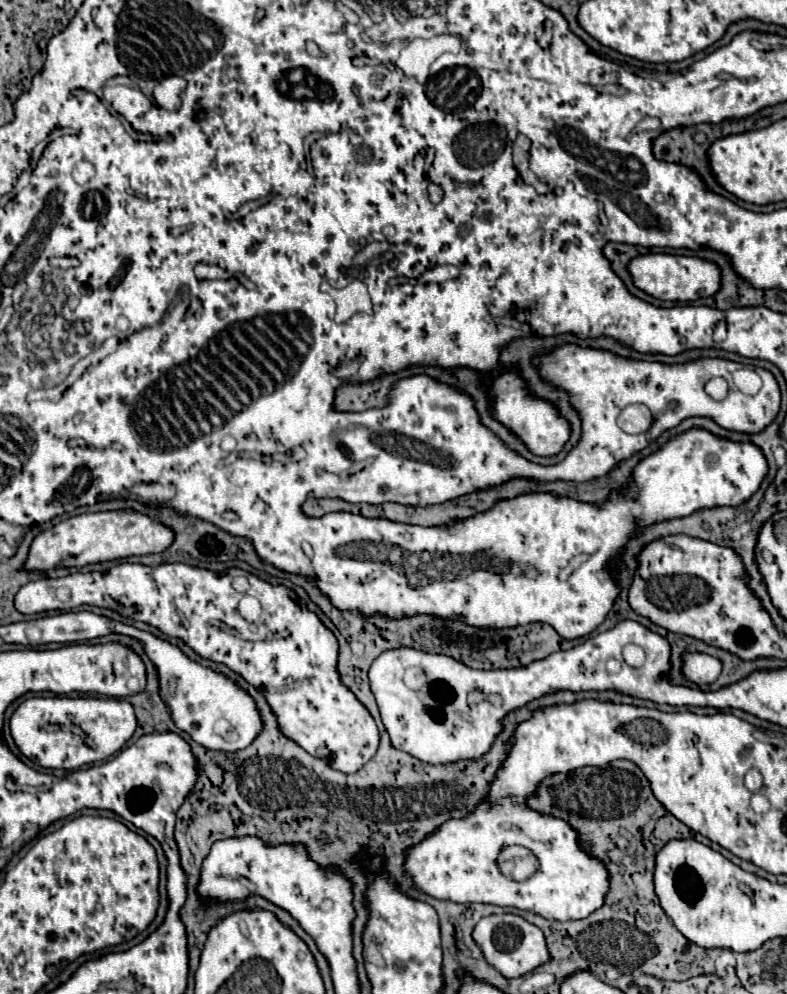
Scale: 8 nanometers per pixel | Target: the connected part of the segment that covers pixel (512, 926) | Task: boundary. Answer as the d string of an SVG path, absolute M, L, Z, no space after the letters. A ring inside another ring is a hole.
M500 914L500 916L482 918L476 924L472 938L482 948L486 960L506 978L518 978L548 960L548 948L546 948L542 930L516 914Z

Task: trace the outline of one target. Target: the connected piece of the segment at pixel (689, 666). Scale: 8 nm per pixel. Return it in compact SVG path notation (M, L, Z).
M684 652L682 654L682 676L688 682L712 684L720 676L720 662L702 652Z

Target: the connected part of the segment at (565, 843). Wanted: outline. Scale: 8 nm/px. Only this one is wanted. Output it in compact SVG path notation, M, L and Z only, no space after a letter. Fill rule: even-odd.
M552 706L552 708L544 708L542 712L536 712L528 722L522 722L518 726L516 744L508 760L504 762L504 768L498 770L496 780L492 782L488 802L480 804L474 814L462 820L448 820L440 830L436 830L432 836L424 838L418 846L408 850L404 868L410 872L414 884L422 892L438 900L452 900L462 904L484 902L496 906L512 906L520 910L530 910L548 920L586 918L590 912L602 906L604 896L608 892L608 872L604 864L592 860L586 852L578 848L576 832L564 820L526 810L524 798L536 790L542 778L554 772L570 772L582 766L604 766L610 760L630 758L632 752L636 752L636 742L628 740L622 732L610 732L610 718L566 718L560 716L560 706ZM510 844L520 844L530 848L540 860L540 870L532 878L524 882L514 882L500 874L496 866L496 856L502 846L510 846Z

